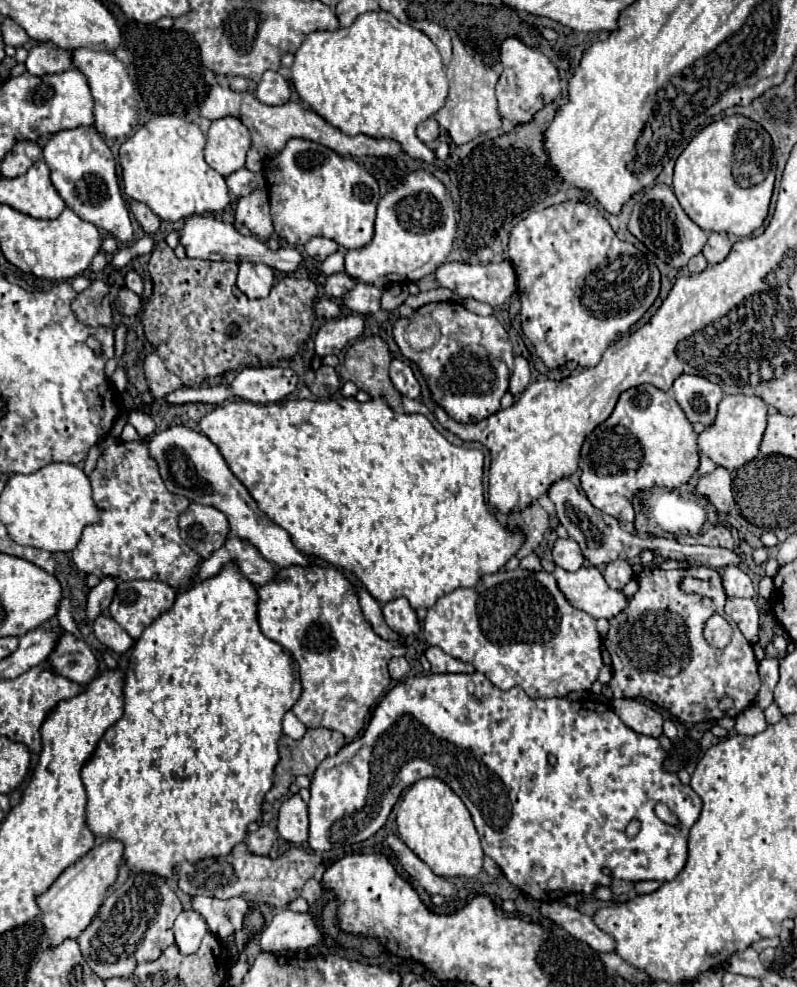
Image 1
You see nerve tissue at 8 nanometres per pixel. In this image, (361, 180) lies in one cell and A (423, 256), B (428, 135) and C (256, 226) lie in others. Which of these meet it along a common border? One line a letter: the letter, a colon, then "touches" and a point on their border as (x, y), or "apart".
A: touches (373, 227)
B: apart
C: touches (269, 209)

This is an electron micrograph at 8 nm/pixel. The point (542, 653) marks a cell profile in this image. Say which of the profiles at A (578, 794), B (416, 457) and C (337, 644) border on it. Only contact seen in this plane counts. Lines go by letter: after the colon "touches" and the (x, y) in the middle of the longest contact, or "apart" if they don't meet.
A: touches (515, 687)
B: touches (465, 587)
C: apart

